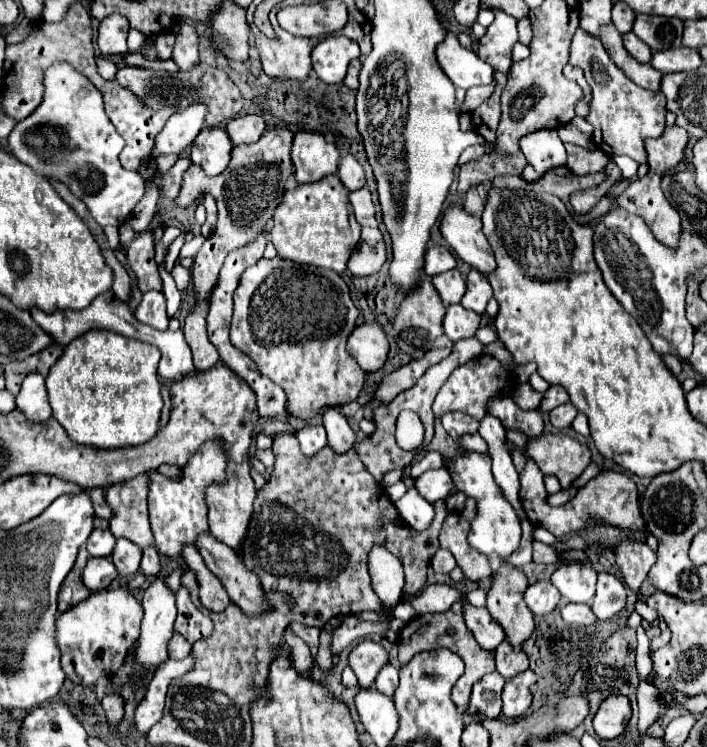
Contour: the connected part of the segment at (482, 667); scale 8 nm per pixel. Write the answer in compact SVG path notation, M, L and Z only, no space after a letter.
M453 603L451 609L449 611L443 611L443 613L429 613L429 615L417 615L417 617L413 617L409 623L405 623L401 627L399 637L397 637L397 647L399 647L399 663L401 665L405 665L413 655L417 655L421 651L441 649L441 647L457 653L463 659L465 673L459 677L459 681L455 683L455 687L451 691L451 701L457 705L459 711L467 709L473 683L479 681L483 675L495 671L494 653L479 647L479 643L475 641L475 637L471 635L471 631L465 627L463 613L461 613L461 605L459 603Z

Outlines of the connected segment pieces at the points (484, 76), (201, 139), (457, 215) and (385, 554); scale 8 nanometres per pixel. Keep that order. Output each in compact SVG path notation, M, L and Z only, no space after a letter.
M439 13L439 23L445 27L445 39L437 45L437 63L455 87L469 89L475 85L487 85L493 79L493 67L485 63L475 51L467 51L459 45L457 33L451 21Z
M205 127L191 145L191 161L207 175L219 175L231 161L233 143L223 127Z
M449 207L441 223L441 233L451 249L473 269L491 275L497 267L493 249L481 231L481 217L473 217L463 207Z
M375 545L369 551L369 575L373 579L373 591L383 607L393 611L401 601L401 589L405 585L401 561L389 549Z

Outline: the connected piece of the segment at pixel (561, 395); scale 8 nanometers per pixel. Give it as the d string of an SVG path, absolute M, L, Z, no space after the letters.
M551 385L547 391L545 391L545 395L543 395L543 401L541 401L541 411L543 413L549 413L551 409L555 409L557 405L561 405L561 403L567 403L569 401L569 395L567 395L567 391L561 387L561 385Z

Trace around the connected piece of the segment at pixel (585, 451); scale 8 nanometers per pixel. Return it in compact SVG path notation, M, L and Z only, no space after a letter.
M543 435L527 443L527 457L537 463L541 473L555 475L561 487L567 489L591 463L591 451L587 445L567 435Z

